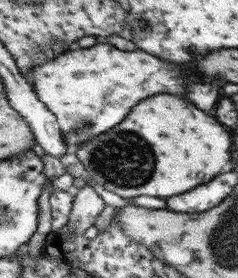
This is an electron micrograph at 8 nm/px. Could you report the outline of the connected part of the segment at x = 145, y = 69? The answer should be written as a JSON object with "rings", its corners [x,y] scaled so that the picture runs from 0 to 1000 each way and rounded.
{"rings":[[[462,158],[294,173],[231,216],[139,248],[130,273],[147,295],[134,309],[164,356],[235,410],[261,486],[286,514],[286,550],[315,554],[345,514],[403,500],[445,468],[521,439],[546,396],[630,345],[782,345],[782,309],[807,295],[790,252],[597,180],[538,183],[496,180]]]}

